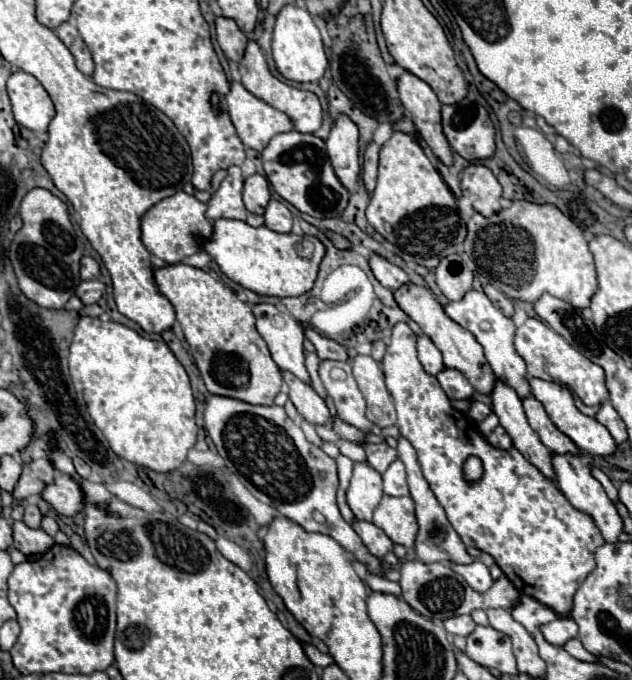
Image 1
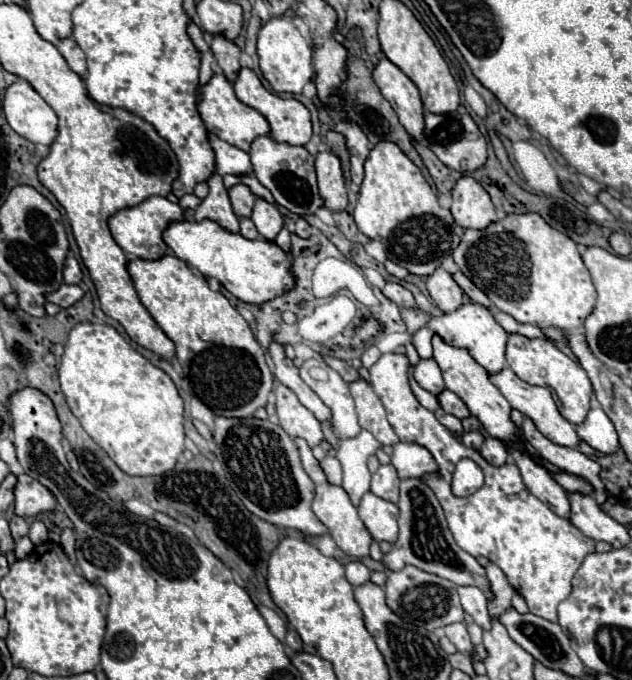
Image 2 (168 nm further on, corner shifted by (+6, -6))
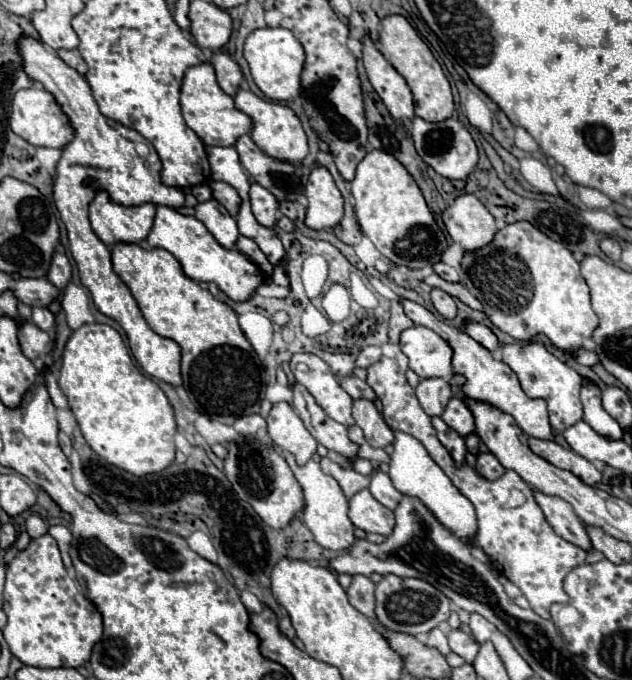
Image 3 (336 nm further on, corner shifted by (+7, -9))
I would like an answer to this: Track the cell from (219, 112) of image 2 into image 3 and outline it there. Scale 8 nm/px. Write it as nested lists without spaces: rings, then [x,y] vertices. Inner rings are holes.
[[[200,63],[190,67],[182,81],[182,95],[180,107],[186,125],[204,141],[204,145],[220,145],[220,147],[234,147],[234,143],[252,131],[252,119],[234,107],[234,99],[226,95],[216,81],[214,67],[210,63]]]

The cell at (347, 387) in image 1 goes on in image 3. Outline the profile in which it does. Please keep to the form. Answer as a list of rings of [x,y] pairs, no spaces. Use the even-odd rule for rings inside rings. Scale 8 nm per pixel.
[[[296,353],[290,359],[290,367],[292,373],[296,377],[298,383],[302,383],[312,397],[316,399],[316,403],[338,423],[350,427],[354,425],[352,419],[352,401],[350,395],[346,395],[346,391],[340,387],[336,375],[330,371],[330,367],[316,355],[312,353]],[[306,363],[308,371],[302,371],[298,365]]]

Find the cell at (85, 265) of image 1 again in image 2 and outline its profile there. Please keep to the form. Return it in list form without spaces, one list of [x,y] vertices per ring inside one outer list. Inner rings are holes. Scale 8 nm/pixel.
[[[67,256],[65,268],[63,268],[63,280],[65,284],[79,284],[81,282],[81,266],[73,256]]]

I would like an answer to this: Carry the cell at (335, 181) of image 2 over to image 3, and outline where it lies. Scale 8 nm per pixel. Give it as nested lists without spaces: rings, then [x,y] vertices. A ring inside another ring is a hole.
[[[326,167],[312,169],[306,183],[306,225],[312,229],[326,229],[340,223],[344,215],[344,199]]]

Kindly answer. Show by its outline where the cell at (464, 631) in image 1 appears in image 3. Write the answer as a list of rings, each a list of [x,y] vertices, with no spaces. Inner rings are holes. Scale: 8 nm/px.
[[[454,629],[448,633],[448,643],[454,653],[458,653],[462,659],[466,659],[466,663],[472,663],[480,649],[480,645],[470,635],[466,635],[464,631],[454,631]]]

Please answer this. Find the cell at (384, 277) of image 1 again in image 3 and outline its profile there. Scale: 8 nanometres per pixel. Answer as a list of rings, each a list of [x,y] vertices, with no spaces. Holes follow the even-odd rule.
[[[400,299],[402,307],[404,307],[404,313],[416,323],[416,325],[424,325],[432,331],[436,331],[438,335],[442,335],[452,351],[454,351],[454,357],[452,357],[452,367],[454,367],[454,373],[460,373],[466,377],[466,385],[464,385],[464,393],[472,399],[478,399],[478,401],[486,401],[498,409],[502,409],[504,413],[510,413],[516,423],[520,425],[520,429],[530,435],[530,437],[538,437],[538,439],[554,439],[554,429],[548,421],[548,411],[546,411],[546,401],[544,399],[530,399],[520,383],[518,383],[518,377],[516,373],[502,361],[498,361],[490,351],[486,351],[482,345],[478,345],[474,339],[470,339],[466,333],[462,333],[460,329],[454,329],[454,327],[448,327],[444,323],[440,323],[428,309],[424,309],[422,305],[414,303],[414,301],[408,301],[408,299]]]

